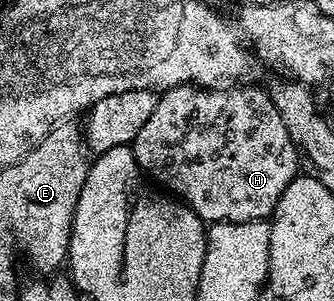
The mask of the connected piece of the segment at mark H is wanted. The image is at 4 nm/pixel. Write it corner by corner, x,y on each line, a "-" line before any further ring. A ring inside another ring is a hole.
180,84
178,88
165,88
157,97
151,118
132,142
133,156
142,173
149,178
154,176
162,189
180,198
206,222
242,224
269,220
283,190
299,175
297,147
291,142
287,126
283,126
283,118
279,118
279,110
275,110
264,87
251,87

